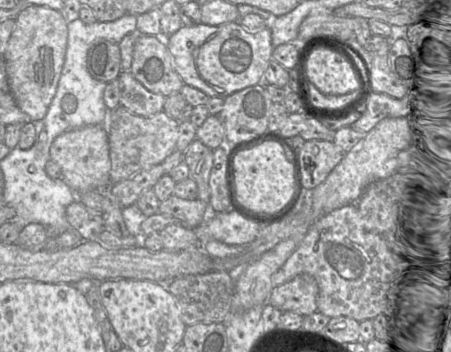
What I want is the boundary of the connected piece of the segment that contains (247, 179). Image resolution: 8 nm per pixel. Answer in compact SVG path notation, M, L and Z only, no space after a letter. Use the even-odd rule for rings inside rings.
M274 141L239 152L234 159L234 181L237 200L258 213L282 213L290 208L298 197L296 167L288 160L285 149Z

